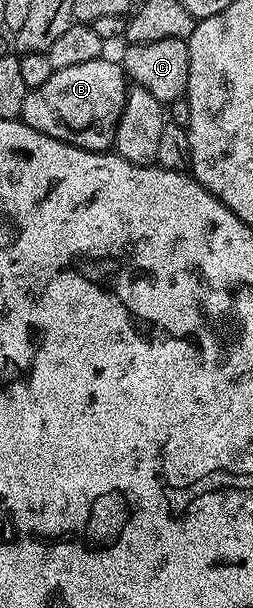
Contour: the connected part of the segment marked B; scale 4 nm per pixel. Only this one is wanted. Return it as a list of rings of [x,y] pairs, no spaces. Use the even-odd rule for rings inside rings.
[[[101,57],[84,64],[55,70],[52,77],[48,77],[48,81],[44,81],[44,85],[29,88],[23,99],[20,118],[32,129],[36,129],[48,137],[56,137],[56,141],[64,141],[68,145],[85,151],[109,152],[114,146],[116,125],[120,121],[120,113],[124,109],[127,90],[128,80],[125,71],[115,60],[113,63],[107,57]]]

